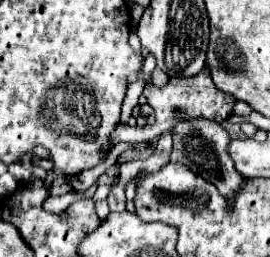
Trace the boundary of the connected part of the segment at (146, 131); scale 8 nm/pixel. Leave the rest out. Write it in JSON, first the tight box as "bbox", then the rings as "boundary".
{"bbox":[111,65,235,143],"boundary":[[[205,65],[197,75],[193,77],[173,77],[169,79],[169,83],[165,87],[155,87],[155,85],[145,85],[143,89],[143,95],[147,97],[147,103],[155,109],[155,123],[153,125],[143,125],[143,127],[131,127],[131,125],[125,125],[125,123],[117,123],[115,125],[115,131],[111,135],[111,143],[149,143],[151,139],[159,137],[161,133],[173,129],[177,125],[179,119],[211,119],[211,121],[225,121],[231,111],[233,111],[233,105],[235,105],[235,97],[231,93],[225,93],[221,89],[215,87],[213,79],[211,79],[211,73],[209,73],[209,67]]]}

